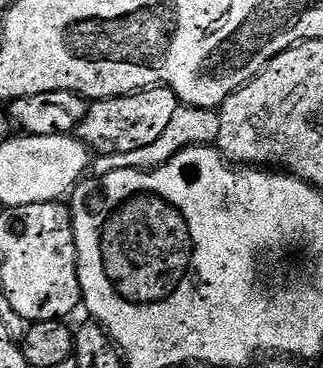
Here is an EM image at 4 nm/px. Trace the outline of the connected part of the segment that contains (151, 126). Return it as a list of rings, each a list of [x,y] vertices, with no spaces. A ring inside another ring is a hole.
[[[150,86],[147,90],[138,90],[136,94],[122,94],[119,98],[98,98],[90,105],[87,116],[83,116],[79,137],[86,146],[106,156],[119,152],[135,152],[135,148],[147,148],[147,144],[153,143],[166,130],[178,105],[177,93],[167,86]]]

